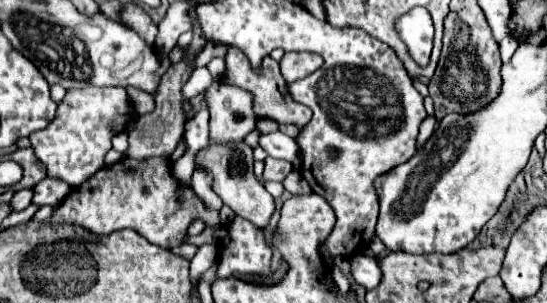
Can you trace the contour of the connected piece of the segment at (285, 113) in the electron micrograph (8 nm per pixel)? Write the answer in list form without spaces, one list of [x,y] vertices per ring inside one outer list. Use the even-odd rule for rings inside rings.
[[[236,46],[228,48],[224,60],[226,60],[226,70],[224,70],[224,74],[222,74],[220,80],[222,80],[224,84],[240,86],[242,90],[246,90],[246,92],[252,94],[252,98],[254,98],[254,114],[256,114],[258,118],[270,118],[270,120],[276,120],[278,124],[294,124],[294,126],[298,126],[300,130],[310,122],[312,112],[310,112],[306,106],[302,106],[302,104],[298,104],[298,102],[292,100],[292,96],[288,94],[288,84],[286,84],[286,80],[282,78],[280,66],[278,66],[276,60],[272,60],[270,56],[266,56],[264,62],[262,62],[260,74],[256,74],[256,72],[250,68],[248,58],[244,58],[244,52],[242,52],[240,48],[236,48]]]

